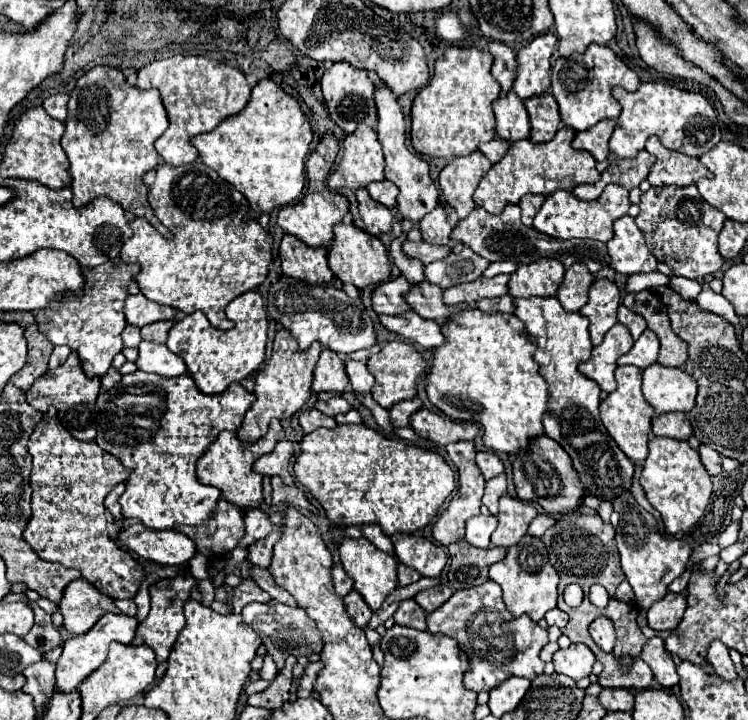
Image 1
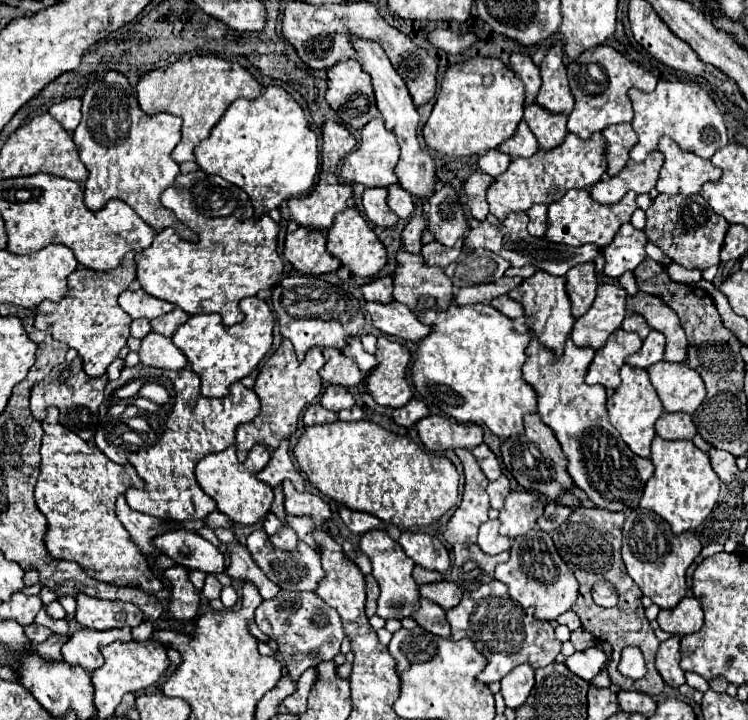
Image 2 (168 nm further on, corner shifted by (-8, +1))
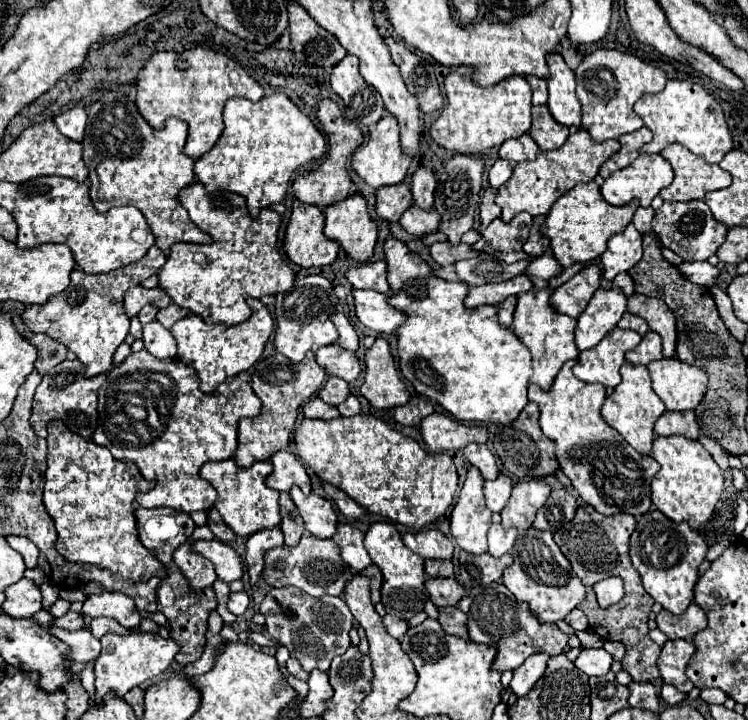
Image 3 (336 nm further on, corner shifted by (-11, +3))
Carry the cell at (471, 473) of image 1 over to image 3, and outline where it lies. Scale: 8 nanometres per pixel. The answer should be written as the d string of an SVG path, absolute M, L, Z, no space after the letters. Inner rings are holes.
M469 467L459 501L451 511L451 535L461 549L475 555L487 551L485 533L491 525L491 511L487 511L483 499L483 483L485 479L479 471Z

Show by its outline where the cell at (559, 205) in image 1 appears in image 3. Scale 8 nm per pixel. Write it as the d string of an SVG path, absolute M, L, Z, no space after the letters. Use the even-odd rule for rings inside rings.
M593 181L587 185L577 185L567 195L559 197L549 211L549 217L545 217L541 231L543 231L543 235L549 237L553 255L561 265L565 265L565 267L573 265L573 261L585 263L585 261L599 257L607 249L609 237L623 231L631 223L637 207L639 207L639 201L635 201L635 199L623 207L609 205L601 197L597 183Z

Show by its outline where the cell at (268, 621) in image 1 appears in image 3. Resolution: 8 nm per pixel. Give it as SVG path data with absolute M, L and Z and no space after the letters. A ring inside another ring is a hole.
M279 587L265 595L261 613L265 615L265 627L271 639L285 645L307 673L313 669L327 671L331 659L343 655L351 645L349 631L353 627L353 615L341 597L311 597L297 587Z

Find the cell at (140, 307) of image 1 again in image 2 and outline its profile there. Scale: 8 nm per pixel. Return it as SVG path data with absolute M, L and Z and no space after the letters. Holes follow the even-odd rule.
M138 289L138 291L124 291L120 297L118 297L118 305L132 317L132 319L138 319L138 317L146 317L146 319L154 319L154 317L160 317L168 311L174 309L172 303L166 303L162 299L156 299L152 295L148 295L144 289Z

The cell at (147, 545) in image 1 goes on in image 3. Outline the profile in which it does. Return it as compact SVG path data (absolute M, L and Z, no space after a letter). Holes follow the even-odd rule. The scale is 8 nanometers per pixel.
M213 539L213 541L195 541L191 545L191 551L203 555L207 561L213 563L215 573L223 581L235 581L243 575L243 563L241 557L235 553L233 547Z

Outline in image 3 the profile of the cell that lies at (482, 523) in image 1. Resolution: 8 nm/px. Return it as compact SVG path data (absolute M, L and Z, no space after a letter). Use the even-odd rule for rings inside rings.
M493 523L487 533L489 539L489 553L493 557L501 557L511 551L515 539L517 539L517 529L503 529L499 523Z

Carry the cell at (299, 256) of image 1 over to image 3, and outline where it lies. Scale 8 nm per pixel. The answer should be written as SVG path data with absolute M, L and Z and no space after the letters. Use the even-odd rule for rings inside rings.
M295 199L285 231L285 253L299 267L325 267L337 259L339 245L323 235L325 217L315 205Z

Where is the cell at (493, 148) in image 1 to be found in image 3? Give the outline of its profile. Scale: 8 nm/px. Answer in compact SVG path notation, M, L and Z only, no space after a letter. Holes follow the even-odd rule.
M497 159L493 163L493 167L489 169L489 183L491 183L491 187L499 189L511 175L513 175L513 165L507 163L505 159Z

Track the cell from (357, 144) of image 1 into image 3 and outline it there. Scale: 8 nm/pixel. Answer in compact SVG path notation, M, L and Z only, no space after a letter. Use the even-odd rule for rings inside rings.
M387 113L379 123L369 127L369 141L365 145L361 145L351 159L351 167L353 171L371 187L379 189L385 185L399 185L405 181L407 177L407 169L411 165L411 159L403 155L401 145L399 145L399 127L397 121L391 113Z

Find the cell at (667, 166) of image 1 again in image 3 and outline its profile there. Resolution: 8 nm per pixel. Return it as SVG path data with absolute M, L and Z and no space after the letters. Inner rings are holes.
M679 143L665 147L661 155L675 171L673 183L661 191L665 201L703 199L707 191L725 189L731 185L731 175L727 171L723 171L719 165L709 165Z

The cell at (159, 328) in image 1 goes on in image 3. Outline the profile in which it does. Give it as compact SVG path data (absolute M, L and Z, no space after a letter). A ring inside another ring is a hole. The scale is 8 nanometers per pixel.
M171 303L167 309L161 309L161 311L157 313L157 321L159 321L163 327L171 329L173 323L177 323L179 319L183 319L183 317L187 317L187 315L189 315L187 309L183 309L183 307Z

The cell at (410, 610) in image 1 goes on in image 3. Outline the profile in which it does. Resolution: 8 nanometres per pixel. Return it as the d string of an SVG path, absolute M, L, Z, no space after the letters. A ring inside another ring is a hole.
M441 607L437 621L449 635L467 639L467 615L463 615L457 607Z

